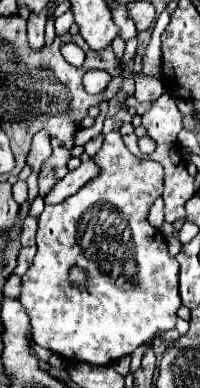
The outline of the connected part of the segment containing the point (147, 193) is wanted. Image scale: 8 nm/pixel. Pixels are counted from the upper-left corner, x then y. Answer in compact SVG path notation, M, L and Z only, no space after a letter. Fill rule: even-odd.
M110 131L104 137L102 149L92 159L98 163L98 175L60 205L46 205L38 217L38 253L22 277L20 303L30 315L34 343L68 361L112 365L142 343L152 341L158 331L174 329L176 311L182 305L178 295L178 261L168 255L164 235L158 235L158 229L148 223L148 211L164 191L164 167L132 155L118 131ZM74 265L80 265L90 275L82 287L68 281L68 269Z

